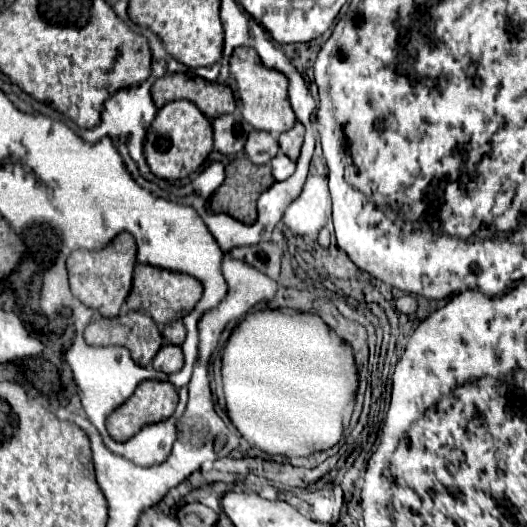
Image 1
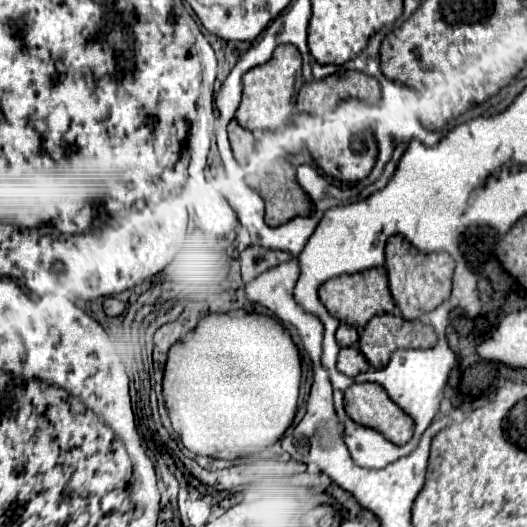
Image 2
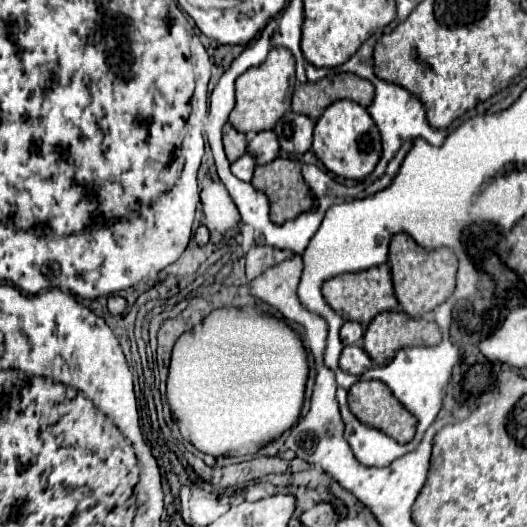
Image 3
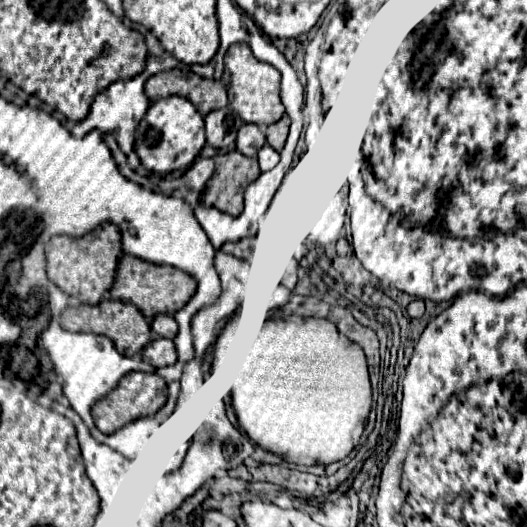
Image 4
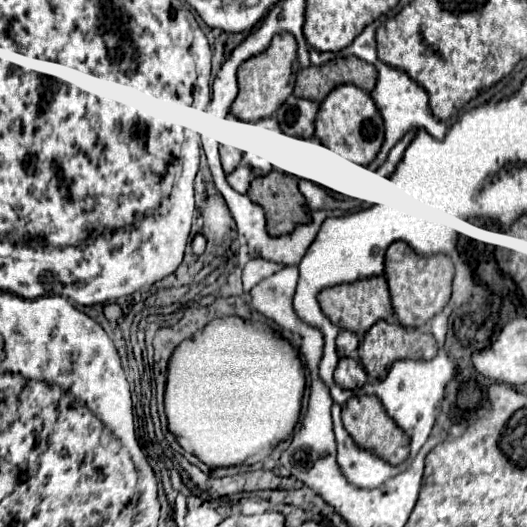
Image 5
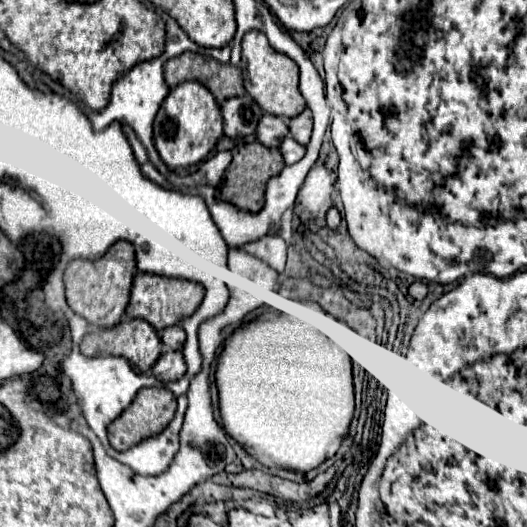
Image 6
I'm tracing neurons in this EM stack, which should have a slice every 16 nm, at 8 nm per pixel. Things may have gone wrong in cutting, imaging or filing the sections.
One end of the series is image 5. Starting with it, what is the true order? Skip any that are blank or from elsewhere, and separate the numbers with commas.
5, 6, 3, 4, 2, 1

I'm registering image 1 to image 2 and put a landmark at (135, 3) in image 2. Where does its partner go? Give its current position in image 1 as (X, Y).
(396, 6)

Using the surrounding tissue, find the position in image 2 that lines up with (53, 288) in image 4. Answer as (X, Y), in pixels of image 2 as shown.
(443, 306)

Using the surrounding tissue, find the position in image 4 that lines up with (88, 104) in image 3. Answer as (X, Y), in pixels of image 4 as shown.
(451, 112)

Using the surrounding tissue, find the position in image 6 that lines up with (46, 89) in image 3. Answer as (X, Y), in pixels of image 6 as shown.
(482, 85)

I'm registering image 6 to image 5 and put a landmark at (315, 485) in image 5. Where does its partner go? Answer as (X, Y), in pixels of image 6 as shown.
(200, 477)

